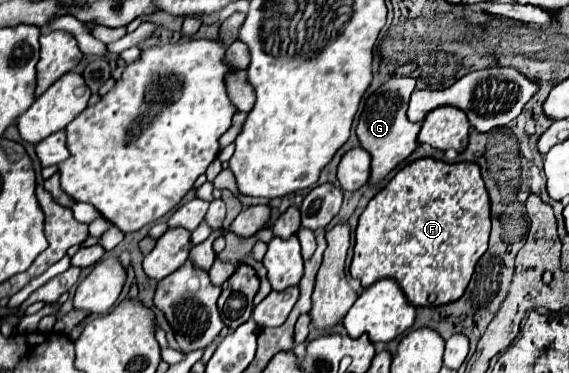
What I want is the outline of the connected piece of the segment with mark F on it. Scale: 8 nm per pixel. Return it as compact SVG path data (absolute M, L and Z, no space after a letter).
M417 159L405 165L397 175L369 201L359 217L355 231L355 253L351 261L351 277L369 287L377 279L395 279L413 305L427 305L431 293L437 295L435 305L455 301L463 295L479 257L487 251L491 231L491 199L487 195L481 169L477 163L443 163L437 159Z

